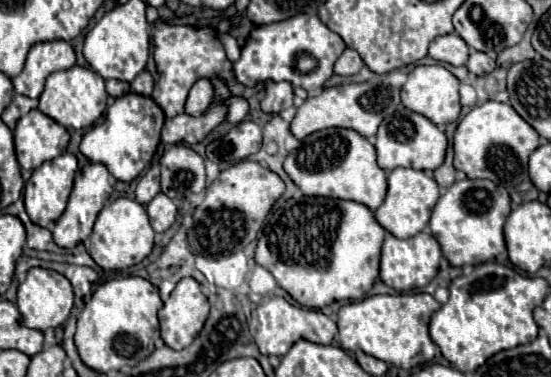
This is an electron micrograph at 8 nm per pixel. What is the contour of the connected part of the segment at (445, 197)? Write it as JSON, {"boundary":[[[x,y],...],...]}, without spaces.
{"boundary":[[[463,179],[445,189],[445,193],[439,197],[431,213],[429,229],[431,235],[439,241],[441,251],[451,265],[479,265],[495,259],[505,251],[503,225],[509,211],[511,197],[505,187],[495,185],[493,181]]]}

